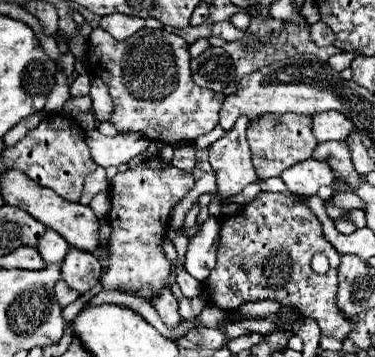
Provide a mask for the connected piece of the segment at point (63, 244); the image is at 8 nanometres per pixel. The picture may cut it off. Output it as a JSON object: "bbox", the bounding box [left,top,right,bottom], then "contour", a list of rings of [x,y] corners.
{"bbox":[37,229,69,263],"contour":[[[47,229],[39,241],[37,251],[41,253],[45,263],[61,263],[69,251],[69,243],[57,231]]]}

